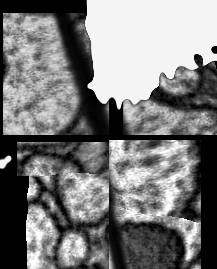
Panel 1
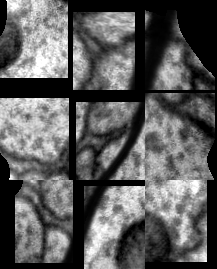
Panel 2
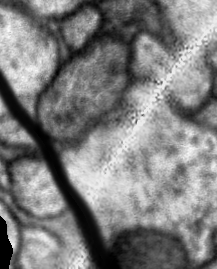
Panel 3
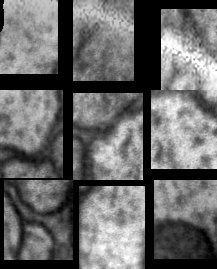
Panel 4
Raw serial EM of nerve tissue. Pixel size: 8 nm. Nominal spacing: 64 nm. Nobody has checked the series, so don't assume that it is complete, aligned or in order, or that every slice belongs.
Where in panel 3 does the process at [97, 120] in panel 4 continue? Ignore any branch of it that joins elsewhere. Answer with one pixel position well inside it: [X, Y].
[82, 89]

